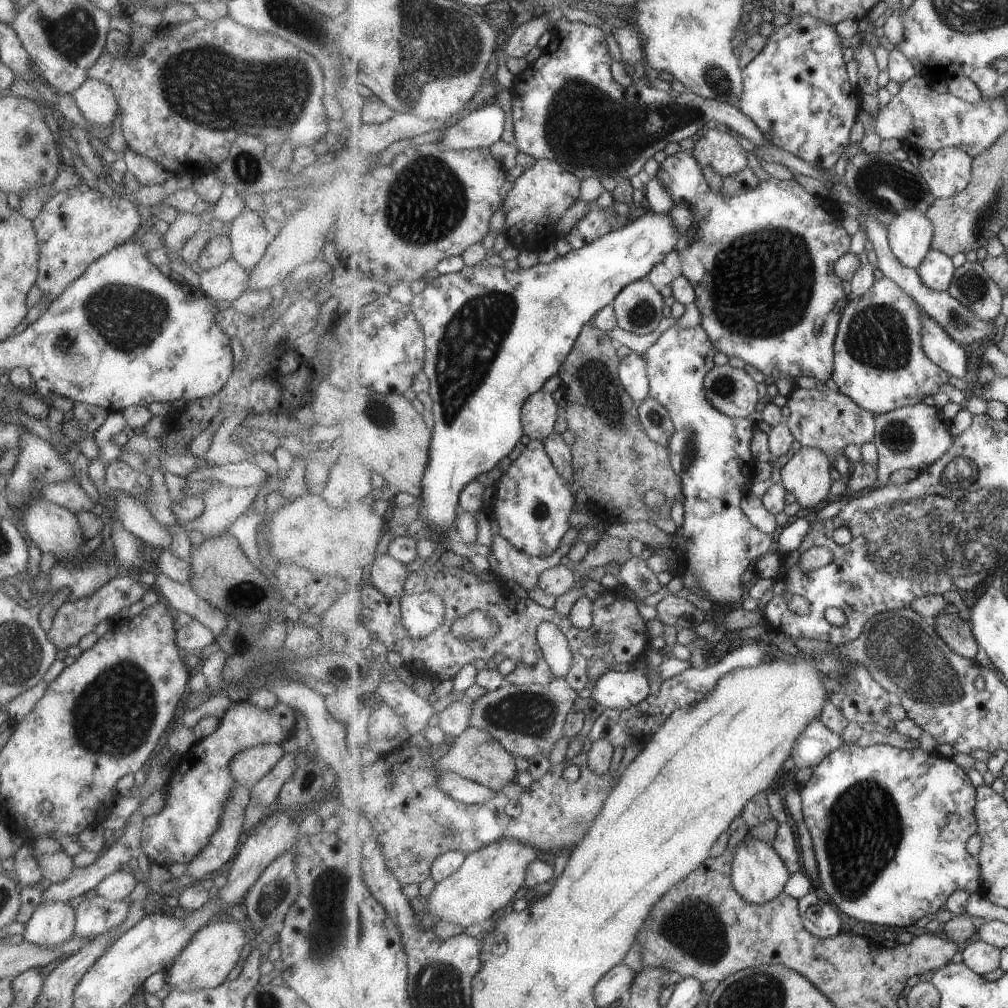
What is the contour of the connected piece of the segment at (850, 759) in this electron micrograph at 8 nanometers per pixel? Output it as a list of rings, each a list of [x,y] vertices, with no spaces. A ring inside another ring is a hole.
[[[857,744],[842,745],[813,769],[809,781],[800,788],[804,801],[804,816],[811,828],[817,857],[820,862],[821,880],[834,904],[852,918],[864,923],[878,924],[878,926],[896,926],[896,928],[914,927],[924,916],[936,914],[944,908],[950,896],[958,890],[965,890],[970,895],[980,893],[985,886],[985,876],[979,855],[968,850],[968,842],[974,834],[979,834],[980,826],[977,817],[977,789],[970,778],[970,774],[951,758],[944,757],[938,752],[926,752],[920,748],[903,750],[887,744],[874,744],[862,747]]]

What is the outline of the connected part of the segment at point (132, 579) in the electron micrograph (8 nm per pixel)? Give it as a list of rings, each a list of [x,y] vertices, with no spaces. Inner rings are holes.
[[[131,574],[123,578],[110,579],[92,594],[66,601],[59,607],[59,611],[53,620],[52,628],[47,632],[50,642],[56,646],[59,654],[63,656],[69,646],[78,645],[82,636],[89,632],[94,632],[96,625],[101,620],[110,620],[122,608],[130,607],[138,600],[141,600],[147,589],[147,586],[138,580],[135,575]]]

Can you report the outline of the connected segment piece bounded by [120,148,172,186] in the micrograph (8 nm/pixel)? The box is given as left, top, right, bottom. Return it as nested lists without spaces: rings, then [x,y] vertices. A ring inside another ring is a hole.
[[[128,148],[120,157],[125,160],[127,170],[136,176],[142,186],[163,184],[172,175],[155,160],[138,154]]]

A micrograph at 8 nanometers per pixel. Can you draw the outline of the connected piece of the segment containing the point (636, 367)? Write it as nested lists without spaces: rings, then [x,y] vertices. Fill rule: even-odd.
[[[634,351],[621,364],[621,379],[625,387],[640,405],[651,398],[649,364],[638,352]]]

